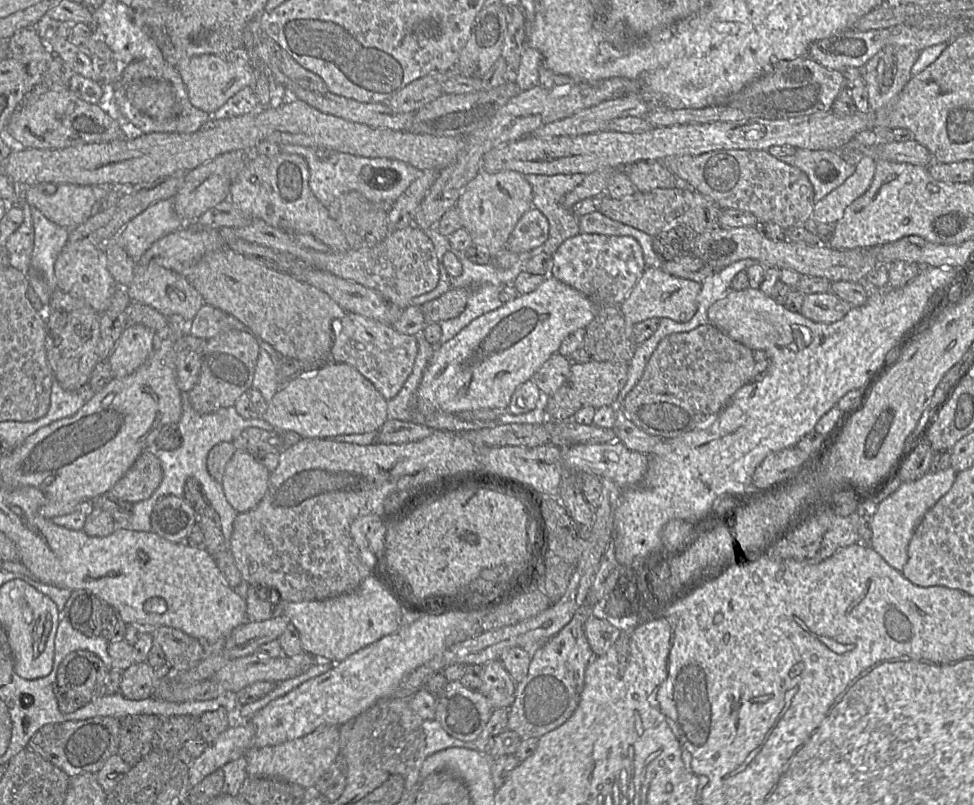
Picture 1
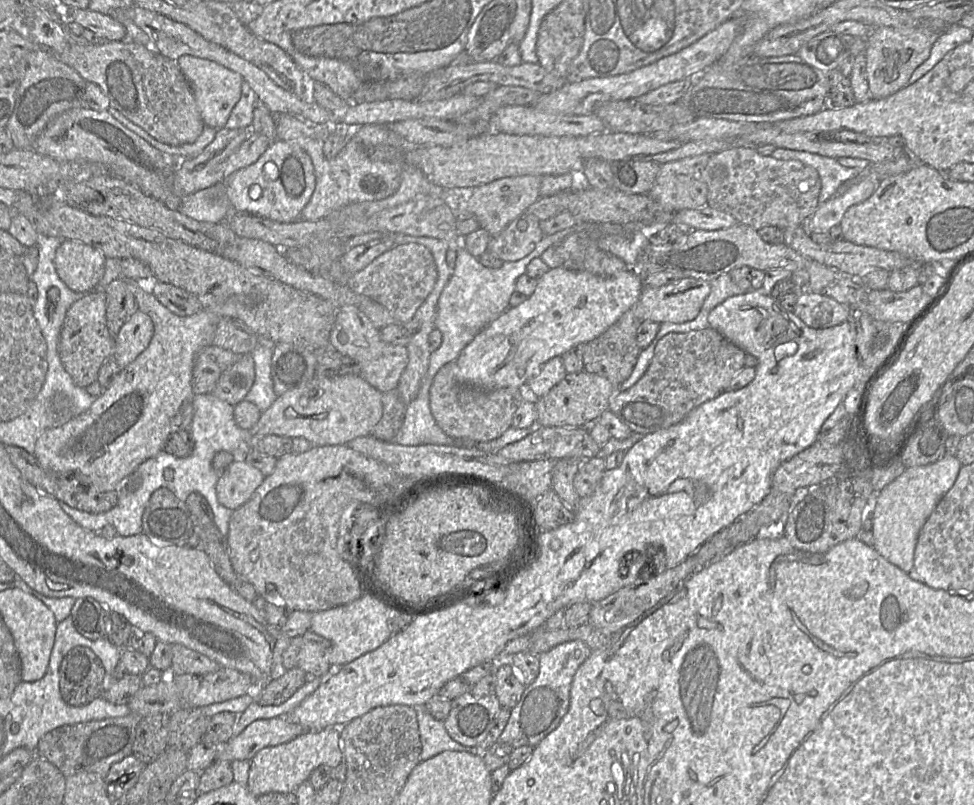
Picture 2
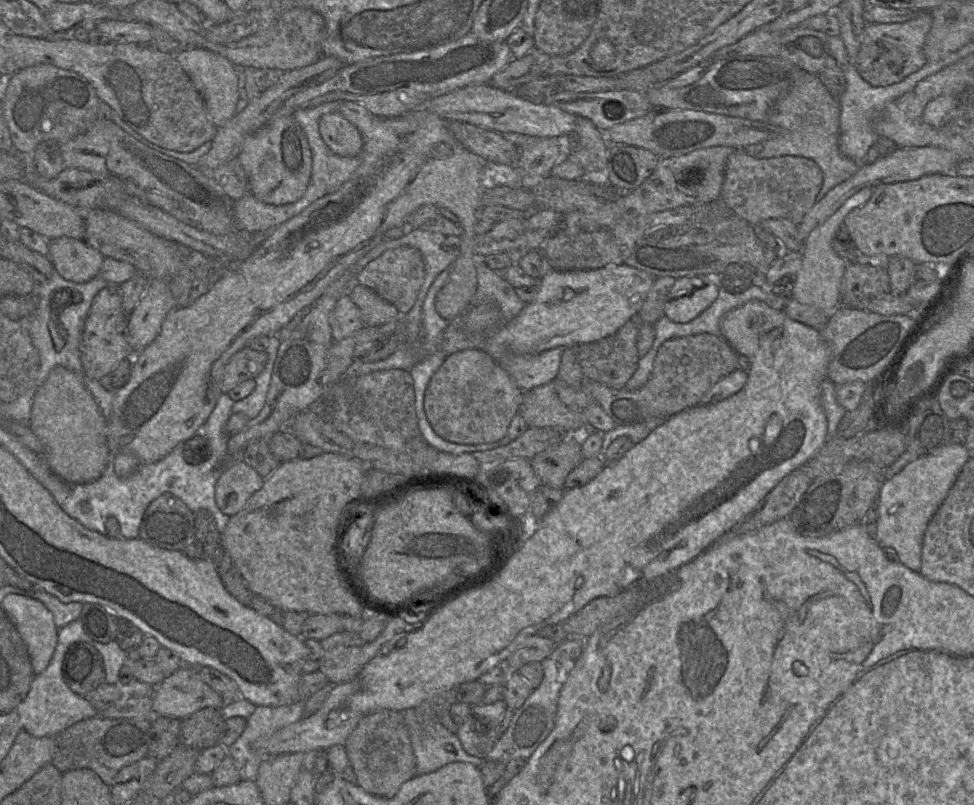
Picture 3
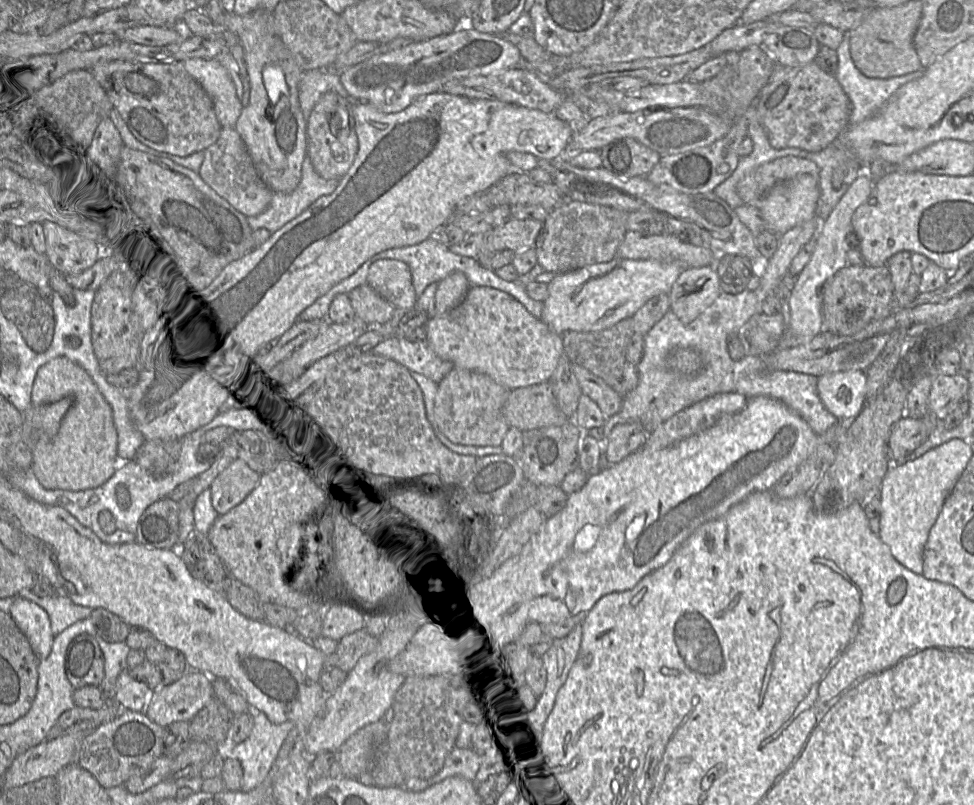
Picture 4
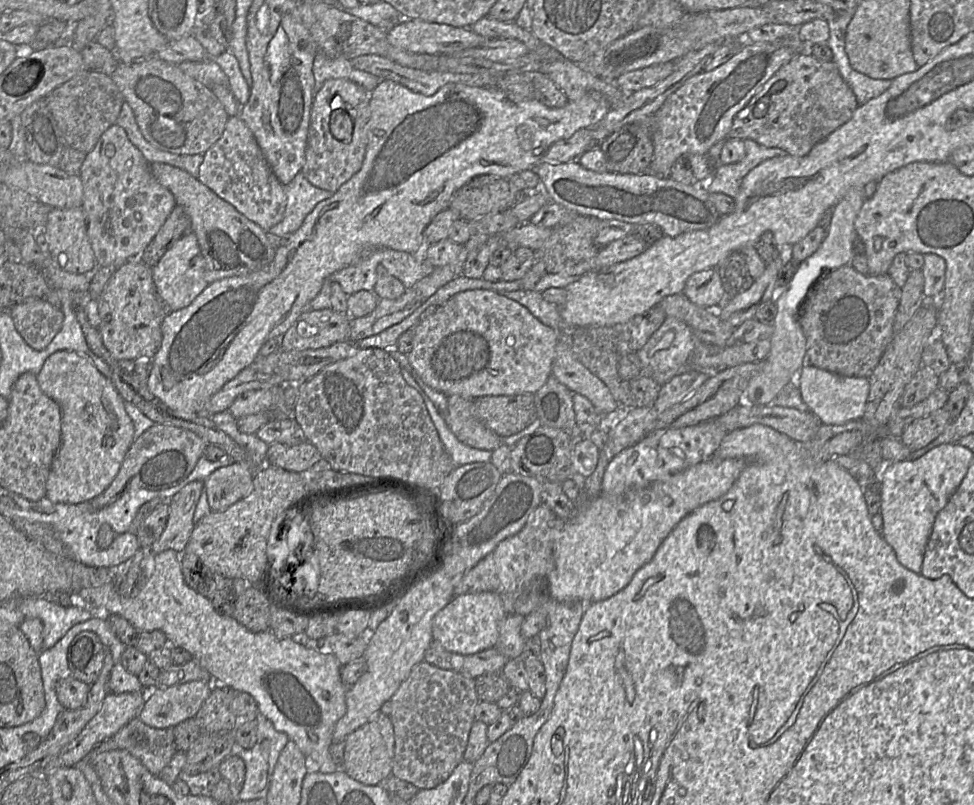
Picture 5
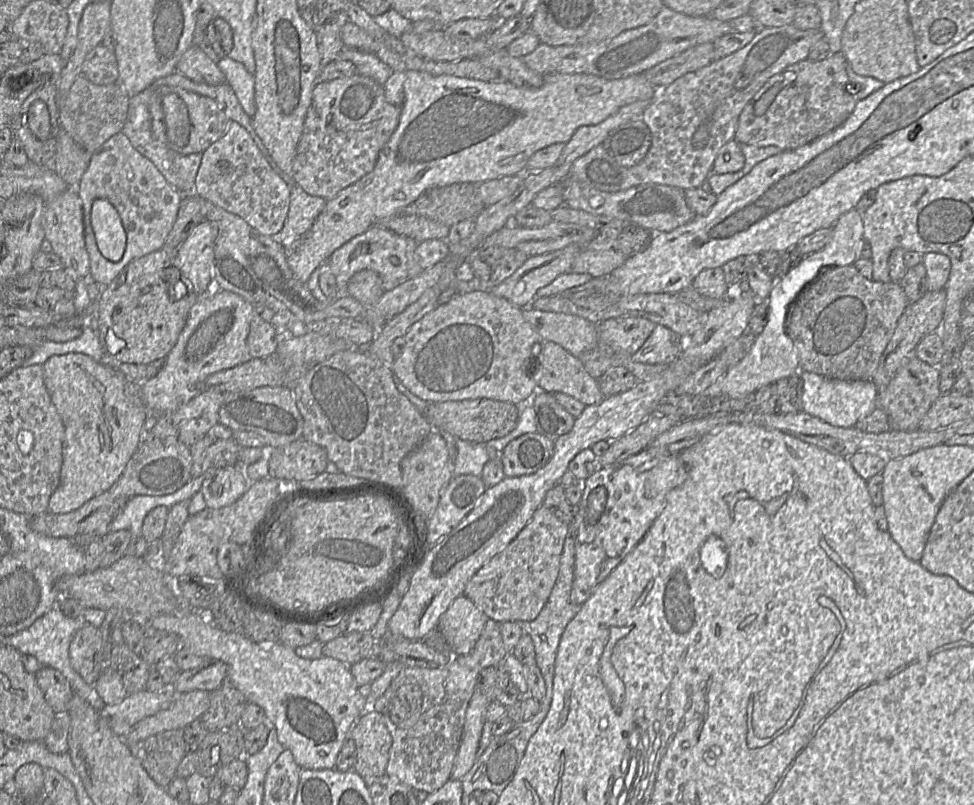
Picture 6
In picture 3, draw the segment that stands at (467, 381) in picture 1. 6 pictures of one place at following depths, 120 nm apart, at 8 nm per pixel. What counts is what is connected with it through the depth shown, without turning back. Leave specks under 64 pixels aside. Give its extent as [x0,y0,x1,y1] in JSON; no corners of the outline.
[484,265,655,361]

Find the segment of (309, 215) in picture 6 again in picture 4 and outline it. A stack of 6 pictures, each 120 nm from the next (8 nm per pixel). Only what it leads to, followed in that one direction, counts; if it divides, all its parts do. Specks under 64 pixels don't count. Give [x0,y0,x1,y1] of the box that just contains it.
[247,154,340,234]

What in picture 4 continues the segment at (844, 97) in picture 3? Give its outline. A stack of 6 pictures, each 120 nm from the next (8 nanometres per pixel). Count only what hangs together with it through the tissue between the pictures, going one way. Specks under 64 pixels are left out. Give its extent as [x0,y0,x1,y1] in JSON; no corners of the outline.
[835,33,924,124]

